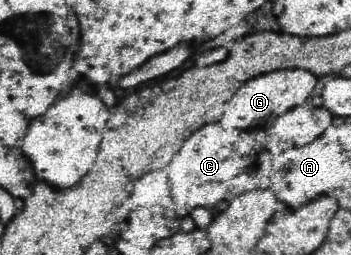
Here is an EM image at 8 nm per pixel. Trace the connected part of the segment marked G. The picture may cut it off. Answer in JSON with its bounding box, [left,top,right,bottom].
[224,69,316,129]

